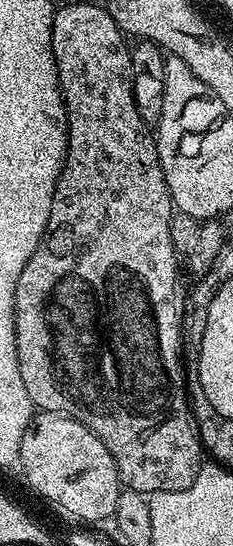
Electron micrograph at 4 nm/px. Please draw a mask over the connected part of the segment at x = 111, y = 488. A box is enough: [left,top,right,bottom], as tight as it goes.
[19,413,124,524]

